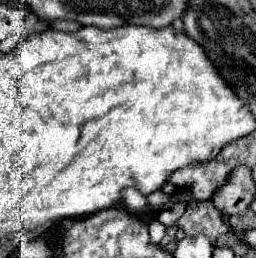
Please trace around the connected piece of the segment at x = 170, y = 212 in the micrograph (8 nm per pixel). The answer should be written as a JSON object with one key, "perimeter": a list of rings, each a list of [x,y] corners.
{"perimeter":[[[178,200],[174,204],[170,204],[168,208],[164,208],[160,214],[158,214],[158,220],[164,224],[164,226],[172,226],[186,210],[186,202],[184,200]]]}

